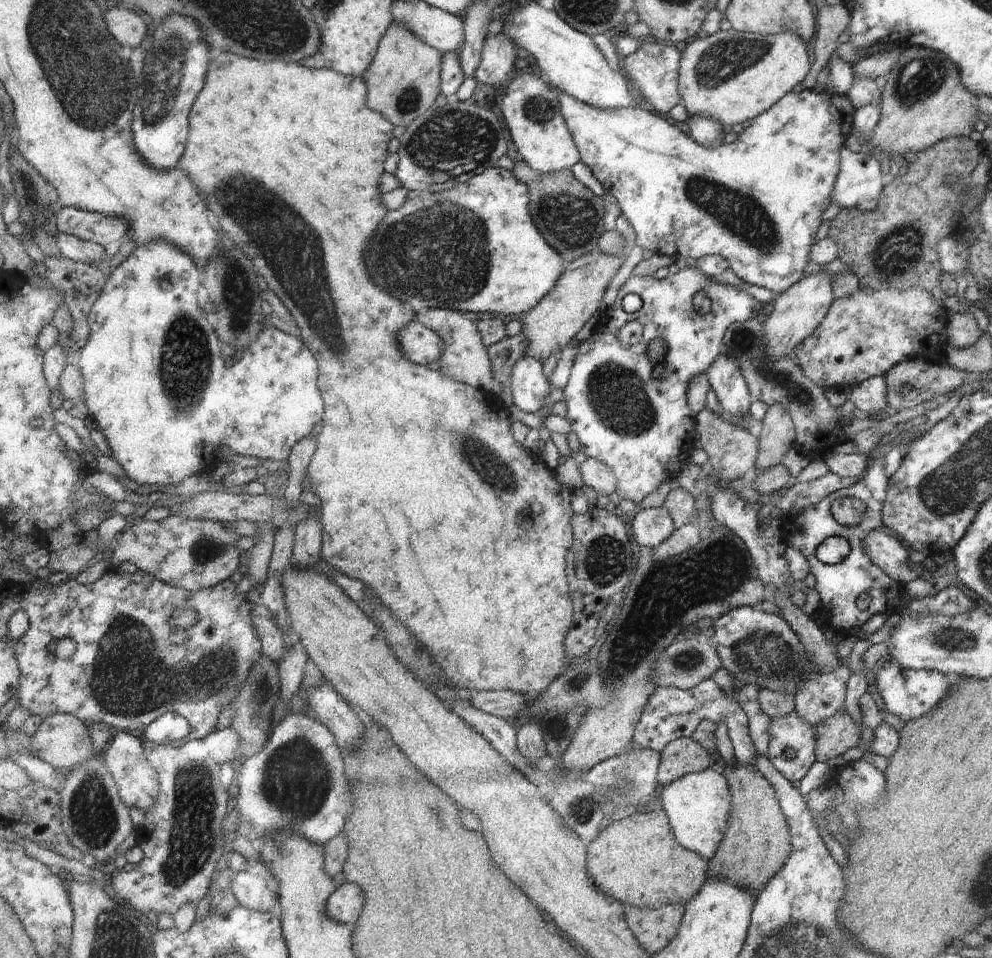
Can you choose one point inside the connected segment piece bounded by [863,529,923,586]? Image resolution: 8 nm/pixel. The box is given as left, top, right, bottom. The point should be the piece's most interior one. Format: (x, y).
(891, 555)

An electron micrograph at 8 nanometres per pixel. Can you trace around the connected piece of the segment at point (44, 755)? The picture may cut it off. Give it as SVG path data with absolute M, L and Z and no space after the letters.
M56 713L44 718L38 730L31 737L32 752L55 769L74 770L89 761L95 752L95 740L88 725L79 716L72 713Z

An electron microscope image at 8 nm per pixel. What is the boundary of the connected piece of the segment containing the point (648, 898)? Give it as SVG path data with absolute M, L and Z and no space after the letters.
M660 809L614 821L589 846L589 871L597 886L627 906L643 909L692 902L708 878L709 862L678 840L669 814Z

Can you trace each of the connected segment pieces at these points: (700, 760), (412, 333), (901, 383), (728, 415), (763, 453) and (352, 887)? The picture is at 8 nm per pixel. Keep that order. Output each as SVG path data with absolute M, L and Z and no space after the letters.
M692 737L672 741L663 753L663 758L659 779L664 788L690 774L701 773L710 766L708 752Z
M417 319L405 326L398 340L405 355L418 365L426 366L431 361L440 360L442 353L445 353L445 342L441 334Z
M916 357L915 359L906 359L900 364L893 366L885 374L885 383L887 388L887 401L894 410L906 410L914 408L918 404L936 399L938 396L953 393L962 384L962 379L966 372L955 369L950 365L942 365L926 358Z
M723 351L714 360L713 364L705 370L705 373L721 406L721 410L717 411L715 415L718 415L721 421L727 422L735 427L740 427L741 429L746 429L743 426L743 414L748 413L754 398L752 397L752 392L749 390L749 385L746 382L745 375L742 374L741 366L738 364L737 359L732 358L730 354L724 353Z
M780 403L769 406L765 417L761 420L761 431L757 435L759 451L755 466L758 473L780 465L782 457L792 448L795 442L793 420L789 408Z
M347 880L339 886L337 892L329 900L331 915L346 924L352 924L352 926L364 914L364 906L366 906L366 894L360 883L356 881Z

